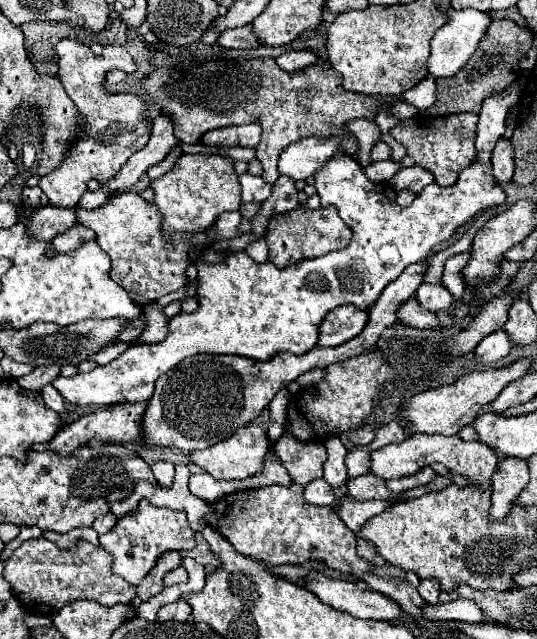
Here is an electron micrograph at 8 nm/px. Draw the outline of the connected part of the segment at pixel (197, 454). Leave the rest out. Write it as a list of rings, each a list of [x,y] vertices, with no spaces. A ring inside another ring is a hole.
[[[247,424],[247,426],[239,428],[231,438],[227,438],[219,444],[213,444],[205,450],[189,452],[189,462],[197,464],[199,468],[203,468],[207,474],[211,474],[217,480],[243,480],[247,476],[261,472],[267,448],[269,448],[269,440],[267,440],[267,434],[263,432],[263,428],[259,424]]]

